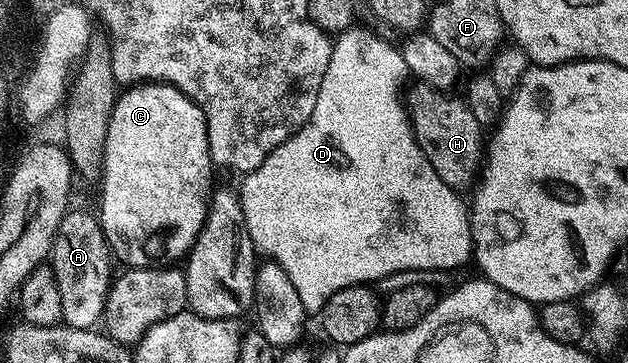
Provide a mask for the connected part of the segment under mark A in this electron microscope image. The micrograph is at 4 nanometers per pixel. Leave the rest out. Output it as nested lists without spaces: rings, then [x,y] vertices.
[[[68,209],[57,228],[49,255],[49,265],[57,276],[57,288],[61,288],[62,325],[93,330],[103,322],[107,290],[113,281],[111,262],[111,247],[107,245],[98,217],[92,211],[90,214],[87,210]]]

